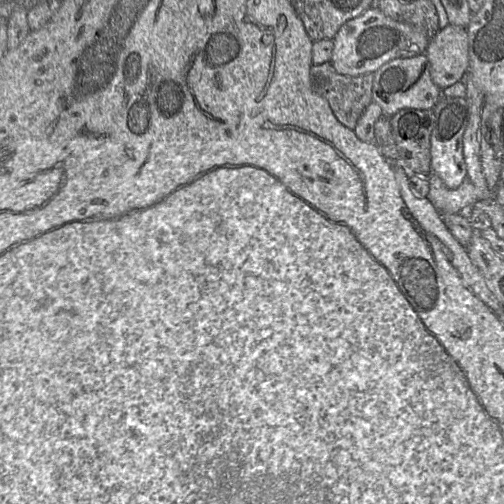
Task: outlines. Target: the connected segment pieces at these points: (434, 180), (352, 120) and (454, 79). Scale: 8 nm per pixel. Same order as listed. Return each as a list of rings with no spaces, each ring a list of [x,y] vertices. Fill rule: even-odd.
[[[434,173],[428,176],[428,181],[429,192],[427,198],[441,214],[458,214],[460,211],[469,211],[470,216],[470,208],[475,202],[487,198],[495,198],[495,190],[478,189],[467,177],[458,188],[453,190],[447,188],[443,181]]]
[[[330,62],[312,64],[312,90],[329,104],[337,120],[353,130],[357,121],[372,102],[374,73],[359,76],[339,74]]]
[[[448,24],[430,39],[425,54],[431,80],[441,90],[461,81],[469,66],[467,29]]]

